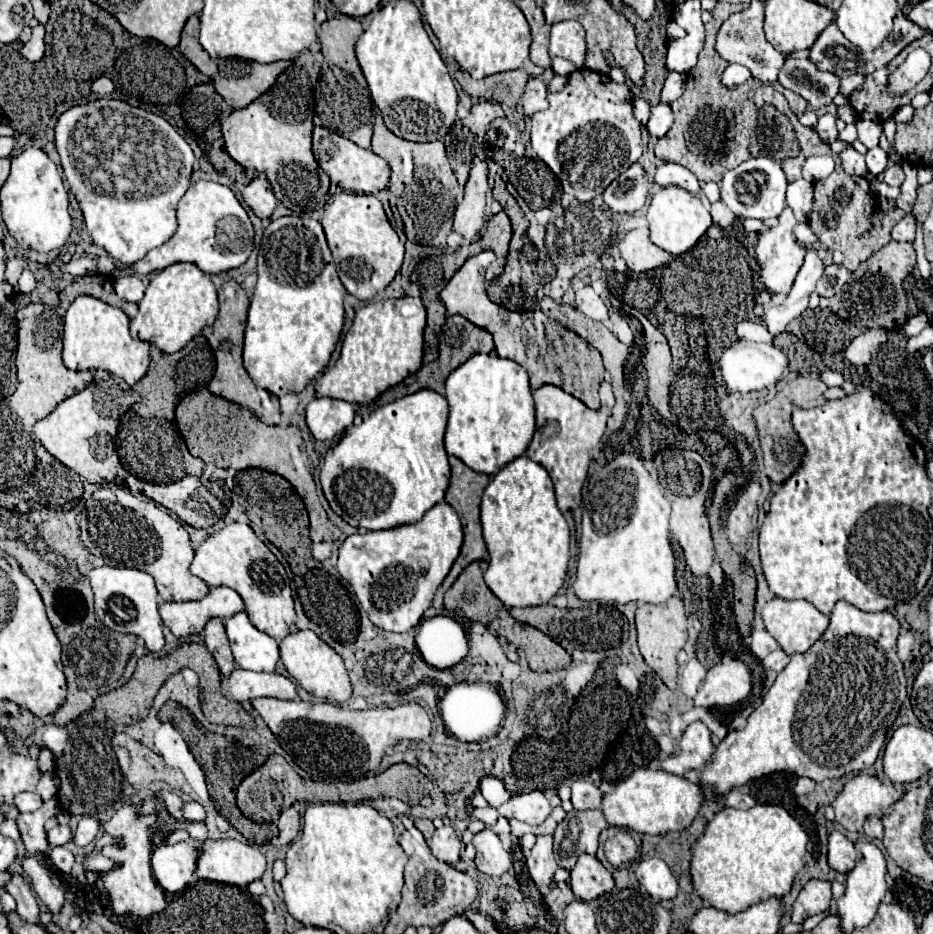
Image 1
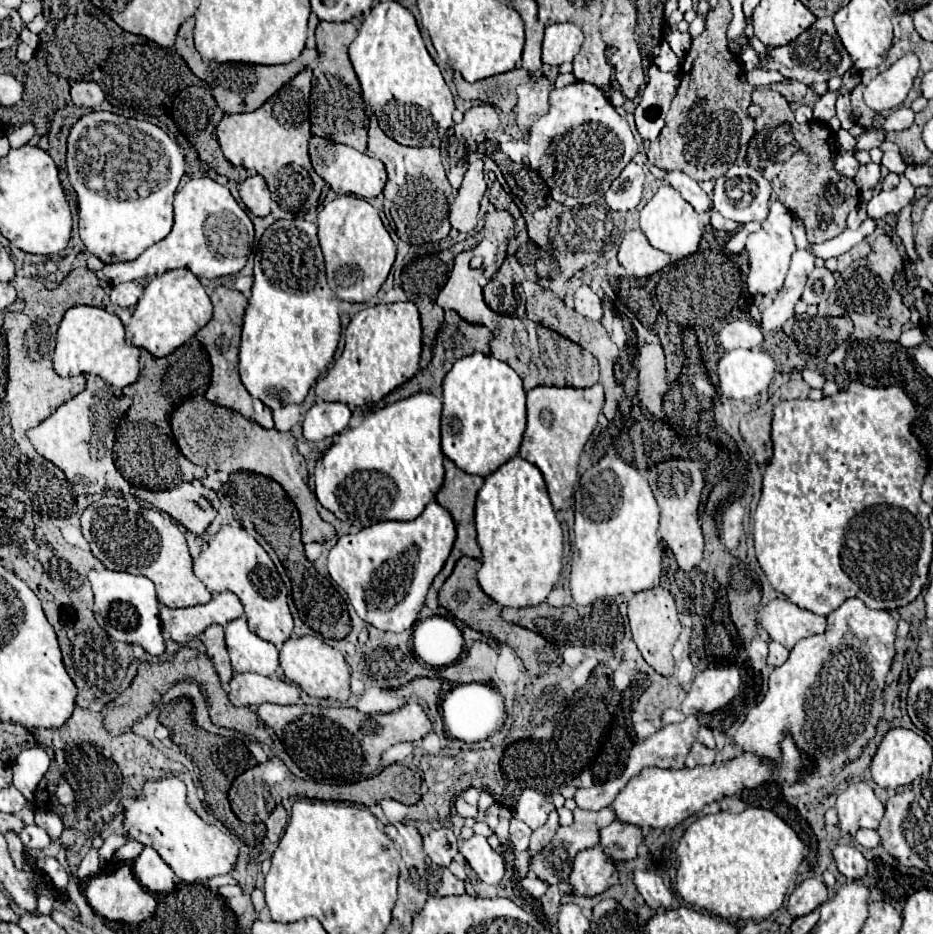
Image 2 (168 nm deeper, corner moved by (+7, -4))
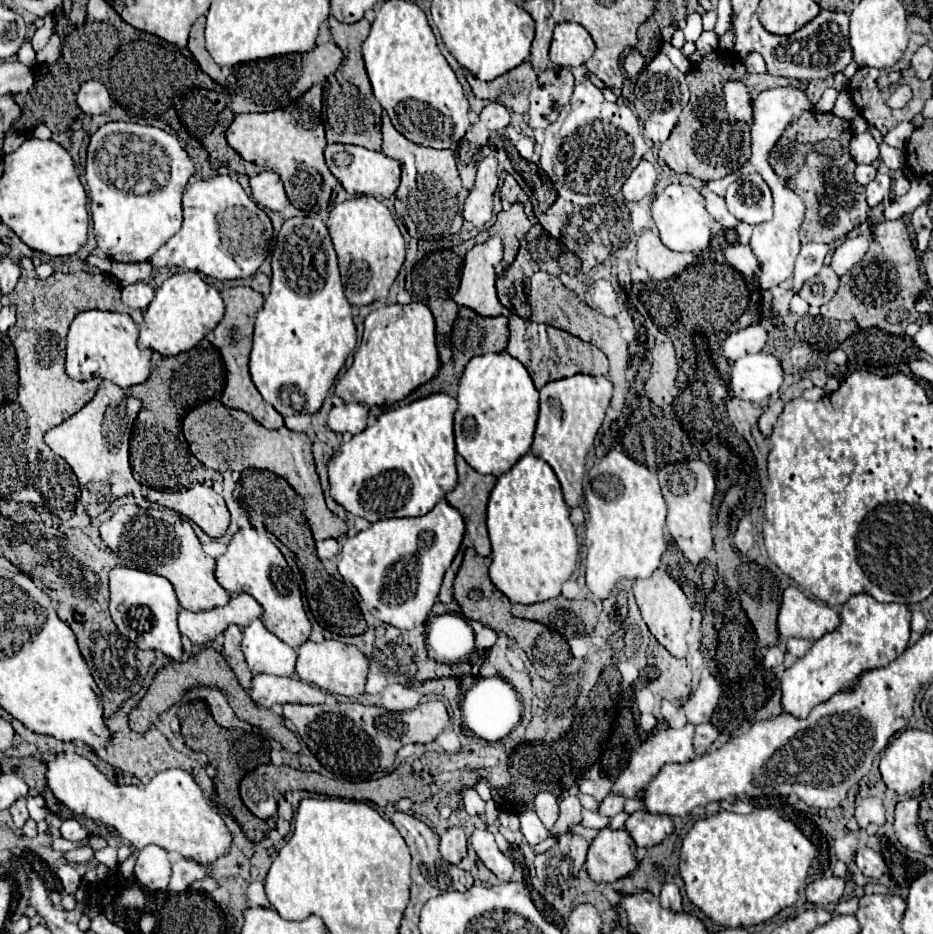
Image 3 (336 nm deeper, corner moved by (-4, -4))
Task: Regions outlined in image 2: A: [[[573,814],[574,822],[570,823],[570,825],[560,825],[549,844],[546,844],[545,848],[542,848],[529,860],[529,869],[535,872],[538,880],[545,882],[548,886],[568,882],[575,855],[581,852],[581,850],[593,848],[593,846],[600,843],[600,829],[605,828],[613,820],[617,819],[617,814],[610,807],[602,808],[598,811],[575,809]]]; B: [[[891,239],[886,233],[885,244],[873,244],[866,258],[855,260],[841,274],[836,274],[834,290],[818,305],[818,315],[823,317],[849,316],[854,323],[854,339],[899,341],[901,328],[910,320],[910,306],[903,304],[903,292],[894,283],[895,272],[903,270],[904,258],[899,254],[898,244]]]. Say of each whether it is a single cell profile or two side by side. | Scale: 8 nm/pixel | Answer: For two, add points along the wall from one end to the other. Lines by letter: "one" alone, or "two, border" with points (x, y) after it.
A: one
B: one

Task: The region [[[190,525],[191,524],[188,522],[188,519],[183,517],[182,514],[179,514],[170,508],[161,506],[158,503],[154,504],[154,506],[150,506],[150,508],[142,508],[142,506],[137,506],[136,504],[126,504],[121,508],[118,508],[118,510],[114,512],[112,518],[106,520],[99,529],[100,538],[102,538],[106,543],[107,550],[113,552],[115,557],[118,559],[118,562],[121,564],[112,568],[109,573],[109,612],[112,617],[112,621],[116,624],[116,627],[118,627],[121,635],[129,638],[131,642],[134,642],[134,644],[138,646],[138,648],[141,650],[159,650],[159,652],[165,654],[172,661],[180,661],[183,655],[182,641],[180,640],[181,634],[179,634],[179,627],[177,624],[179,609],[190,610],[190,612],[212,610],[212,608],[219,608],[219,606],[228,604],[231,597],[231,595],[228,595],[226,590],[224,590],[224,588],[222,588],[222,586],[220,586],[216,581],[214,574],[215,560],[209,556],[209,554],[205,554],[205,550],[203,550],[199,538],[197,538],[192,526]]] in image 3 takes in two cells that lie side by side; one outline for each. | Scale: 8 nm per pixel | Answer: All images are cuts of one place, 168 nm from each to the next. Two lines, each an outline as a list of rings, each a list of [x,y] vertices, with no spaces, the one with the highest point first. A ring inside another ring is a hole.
[[[126,504],[100,526],[100,538],[123,567],[162,576],[172,584],[179,607],[200,612],[228,604],[231,595],[218,584],[214,574],[215,560],[201,546],[190,522],[182,514],[154,504],[142,508]]]
[[[118,565],[112,568],[109,573],[109,612],[112,621],[118,627],[121,635],[129,638],[141,650],[151,649],[159,650],[172,661],[180,661],[183,655],[181,634],[177,624],[177,616],[179,611],[179,602],[177,600],[174,587],[166,578],[152,574],[150,572],[142,572],[128,567]]]

